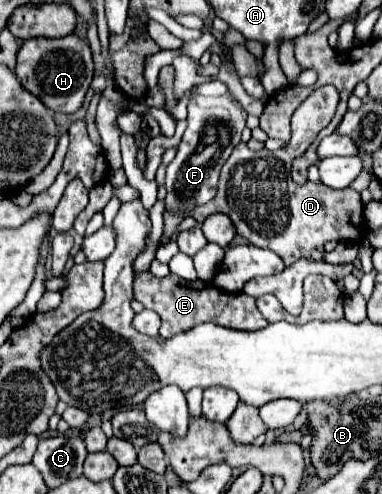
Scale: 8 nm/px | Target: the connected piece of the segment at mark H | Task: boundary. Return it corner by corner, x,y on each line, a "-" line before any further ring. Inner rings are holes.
70,34
66,38
56,38
56,40
30,38
18,50
16,76
20,78
22,86
28,92
32,92
36,98
42,100
46,108
62,114
72,114
82,106
86,90
94,76
92,50
76,34

